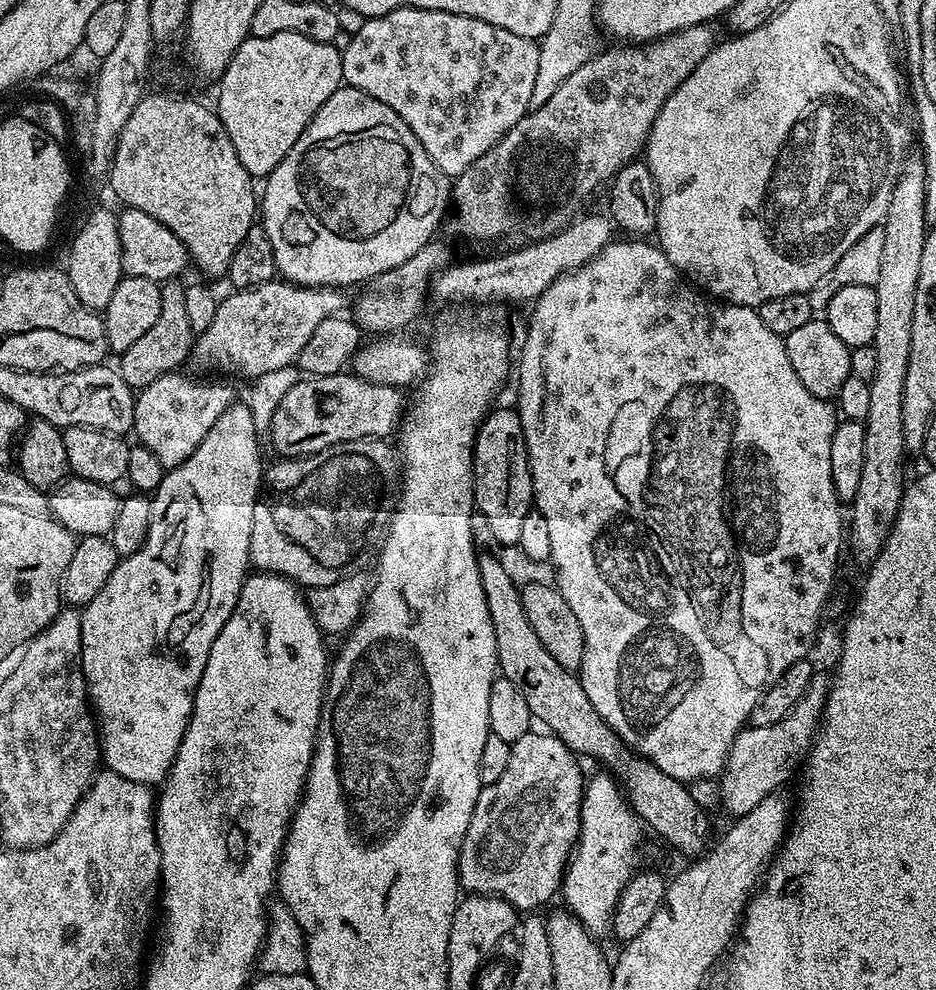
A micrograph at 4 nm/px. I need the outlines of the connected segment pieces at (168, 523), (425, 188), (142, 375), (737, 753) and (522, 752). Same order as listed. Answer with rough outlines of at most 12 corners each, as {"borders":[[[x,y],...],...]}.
{"borders":[[[233,402],[83,605],[107,771],[163,785],[250,572]],[[347,86],[263,184],[277,273],[348,290],[433,243],[452,198]],[[160,284],[158,322],[119,353],[134,390],[194,352],[185,285]],[[832,676],[770,726],[745,726],[719,781],[729,817],[779,793],[816,739]],[[547,730],[478,794],[465,893],[528,914],[561,891],[586,775]]]}

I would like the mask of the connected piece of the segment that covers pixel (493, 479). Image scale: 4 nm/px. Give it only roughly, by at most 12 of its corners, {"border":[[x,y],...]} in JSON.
{"border":[[496,406],[472,451],[475,507],[500,544],[533,511],[520,414]]}

